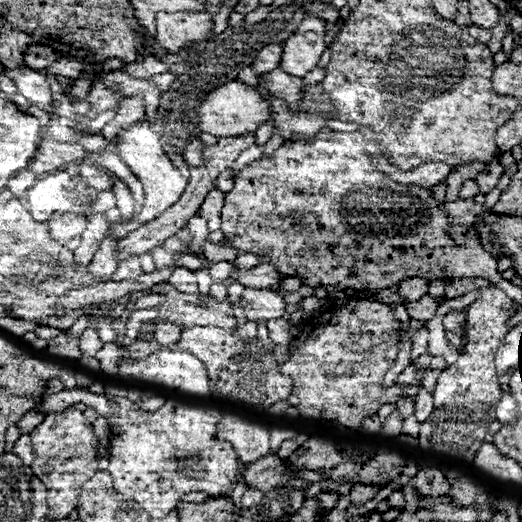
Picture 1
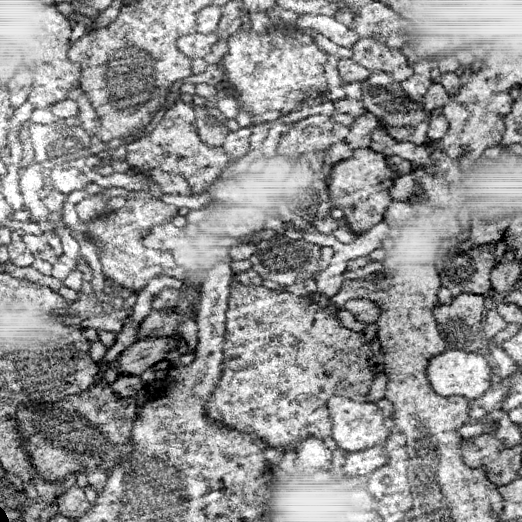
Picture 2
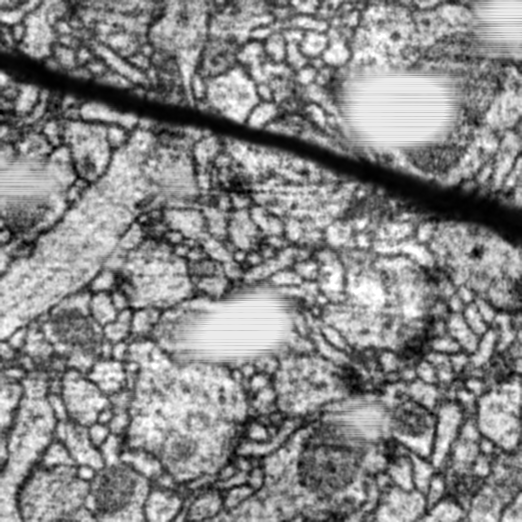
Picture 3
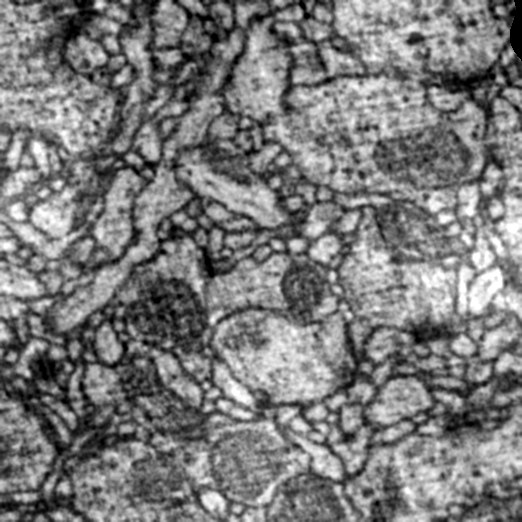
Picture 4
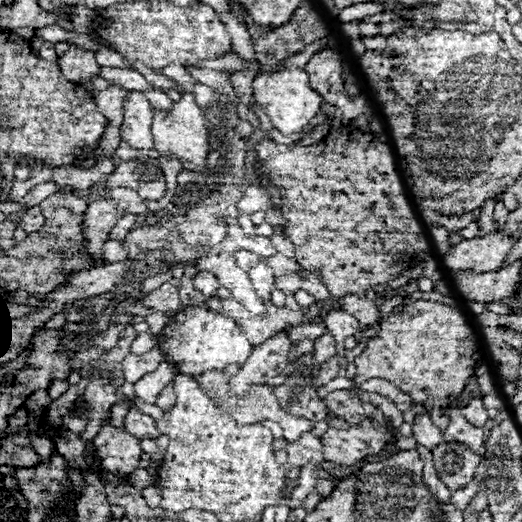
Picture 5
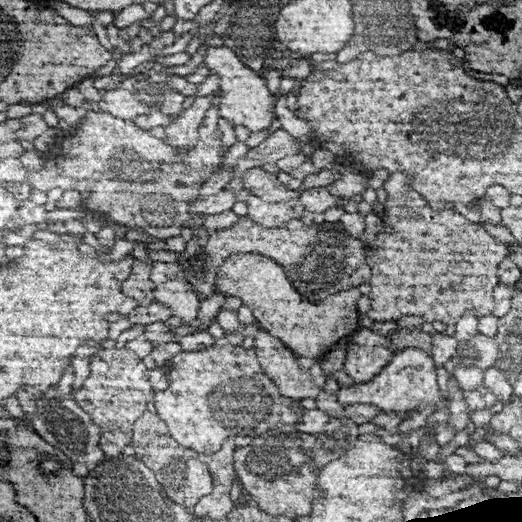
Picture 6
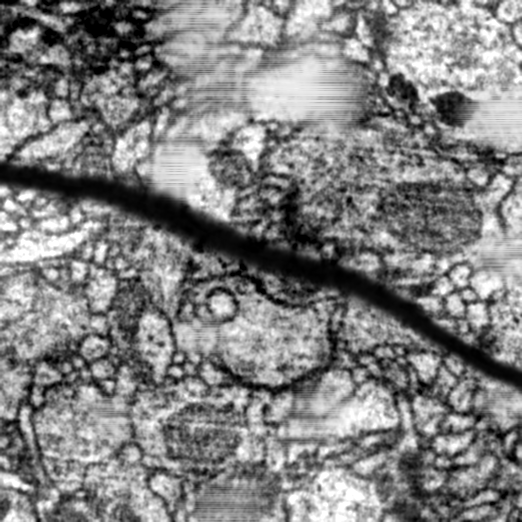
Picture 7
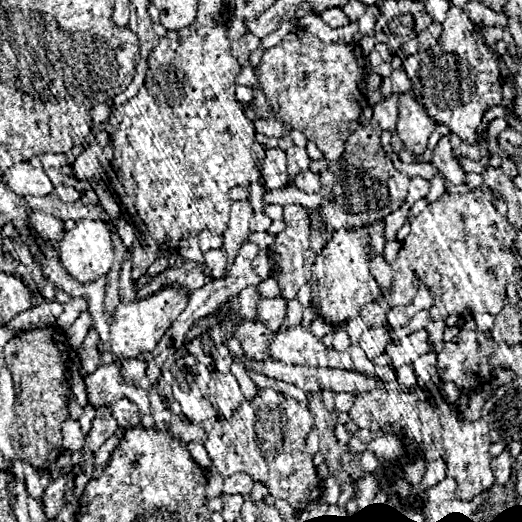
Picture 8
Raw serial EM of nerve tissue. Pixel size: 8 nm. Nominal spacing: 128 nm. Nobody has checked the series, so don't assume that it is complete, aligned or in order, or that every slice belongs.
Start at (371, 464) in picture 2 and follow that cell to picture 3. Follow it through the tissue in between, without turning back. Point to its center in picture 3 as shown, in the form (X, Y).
(258, 66)

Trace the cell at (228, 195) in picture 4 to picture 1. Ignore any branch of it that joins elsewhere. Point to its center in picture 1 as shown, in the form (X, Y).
(141, 150)

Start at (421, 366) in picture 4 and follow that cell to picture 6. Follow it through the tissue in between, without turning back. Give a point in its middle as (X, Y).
(406, 338)

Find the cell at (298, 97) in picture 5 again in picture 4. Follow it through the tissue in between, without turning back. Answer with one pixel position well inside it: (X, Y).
(259, 82)

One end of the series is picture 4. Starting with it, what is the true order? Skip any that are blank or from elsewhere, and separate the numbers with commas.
4, 7, 6, 1, 8, 5, 3, 2

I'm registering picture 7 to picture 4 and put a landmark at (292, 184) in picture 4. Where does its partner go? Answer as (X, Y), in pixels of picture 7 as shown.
(300, 219)

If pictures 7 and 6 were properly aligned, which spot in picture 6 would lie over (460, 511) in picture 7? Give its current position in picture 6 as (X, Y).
(506, 469)

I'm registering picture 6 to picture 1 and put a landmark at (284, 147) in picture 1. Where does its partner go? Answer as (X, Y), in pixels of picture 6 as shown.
(354, 59)

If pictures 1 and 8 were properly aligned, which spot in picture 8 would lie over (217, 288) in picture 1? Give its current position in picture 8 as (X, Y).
(260, 224)

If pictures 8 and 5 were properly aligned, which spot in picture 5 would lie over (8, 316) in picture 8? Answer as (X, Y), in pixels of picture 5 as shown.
(247, 11)

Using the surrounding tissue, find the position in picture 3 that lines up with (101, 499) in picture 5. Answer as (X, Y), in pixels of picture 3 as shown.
(63, 445)

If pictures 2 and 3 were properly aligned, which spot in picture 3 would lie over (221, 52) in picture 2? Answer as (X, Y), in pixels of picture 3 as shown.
(222, 458)

